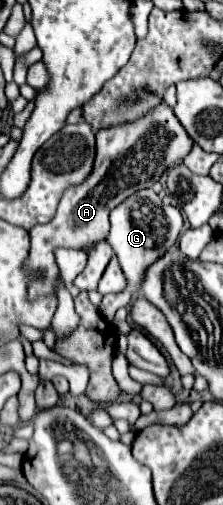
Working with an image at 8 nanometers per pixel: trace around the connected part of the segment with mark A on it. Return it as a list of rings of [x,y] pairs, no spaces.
[[[158,104],[154,110],[142,114],[142,118],[130,120],[130,122],[122,122],[122,124],[114,124],[108,130],[98,130],[96,132],[96,162],[94,162],[94,170],[88,176],[88,180],[82,186],[74,186],[70,190],[64,192],[58,212],[56,216],[48,222],[48,224],[38,224],[30,230],[30,254],[26,260],[26,272],[38,274],[36,280],[32,280],[28,284],[28,296],[36,298],[40,294],[54,294],[54,284],[58,278],[58,266],[54,260],[54,248],[56,246],[64,246],[64,248],[82,248],[86,244],[94,244],[100,240],[108,238],[108,230],[110,230],[110,220],[108,214],[122,204],[130,194],[144,190],[144,188],[152,188],[162,174],[182,162],[186,158],[186,154],[190,154],[192,150],[192,140],[186,134],[186,130],[182,128],[182,124],[178,122],[178,118],[174,116],[172,108],[168,104]]]

